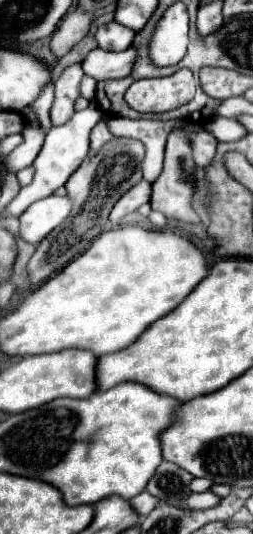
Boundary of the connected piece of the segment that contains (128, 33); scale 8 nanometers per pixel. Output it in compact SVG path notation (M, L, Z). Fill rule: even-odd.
M111 21L107 25L99 25L97 33L95 33L97 45L101 49L107 49L107 51L127 49L133 43L133 37L135 37L135 31L129 29L129 27L119 25L117 21Z

